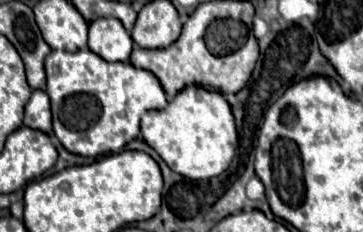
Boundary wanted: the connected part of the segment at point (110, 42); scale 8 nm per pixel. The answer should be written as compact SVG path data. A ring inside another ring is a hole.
M97 18L89 24L89 50L107 62L127 62L133 38L117 18Z

